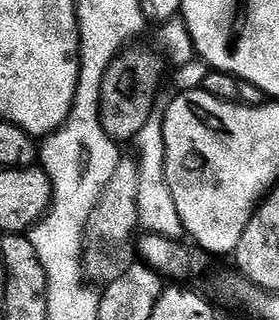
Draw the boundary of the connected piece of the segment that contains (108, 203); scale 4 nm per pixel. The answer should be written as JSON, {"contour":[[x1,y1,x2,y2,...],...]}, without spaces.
{"contour":[[120,158,116,171,105,193,101,193,99,207,94,210,87,234,83,237,83,274,92,284,106,285,117,281,125,269,137,262,137,234,139,226,139,206,137,193,141,189,139,164,134,158]]}

